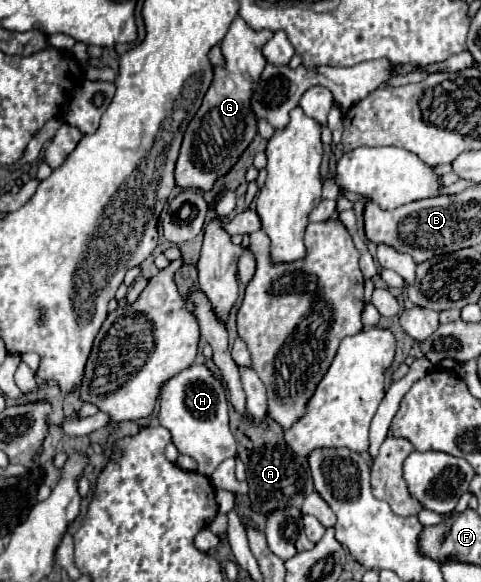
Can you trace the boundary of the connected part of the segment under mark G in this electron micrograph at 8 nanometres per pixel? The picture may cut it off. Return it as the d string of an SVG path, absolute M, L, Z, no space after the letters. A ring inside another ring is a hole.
M236 17L222 39L222 55L226 59L224 69L228 73L216 73L212 87L206 91L202 107L190 121L184 143L180 149L180 157L176 163L176 183L180 187L210 191L212 183L224 175L236 159L242 155L242 151L248 147L248 143L256 135L256 117L250 109L250 97L254 91L254 83L258 81L262 67L266 65L266 59L262 55L262 47L274 33L254 31L250 25L244 23L242 17Z

